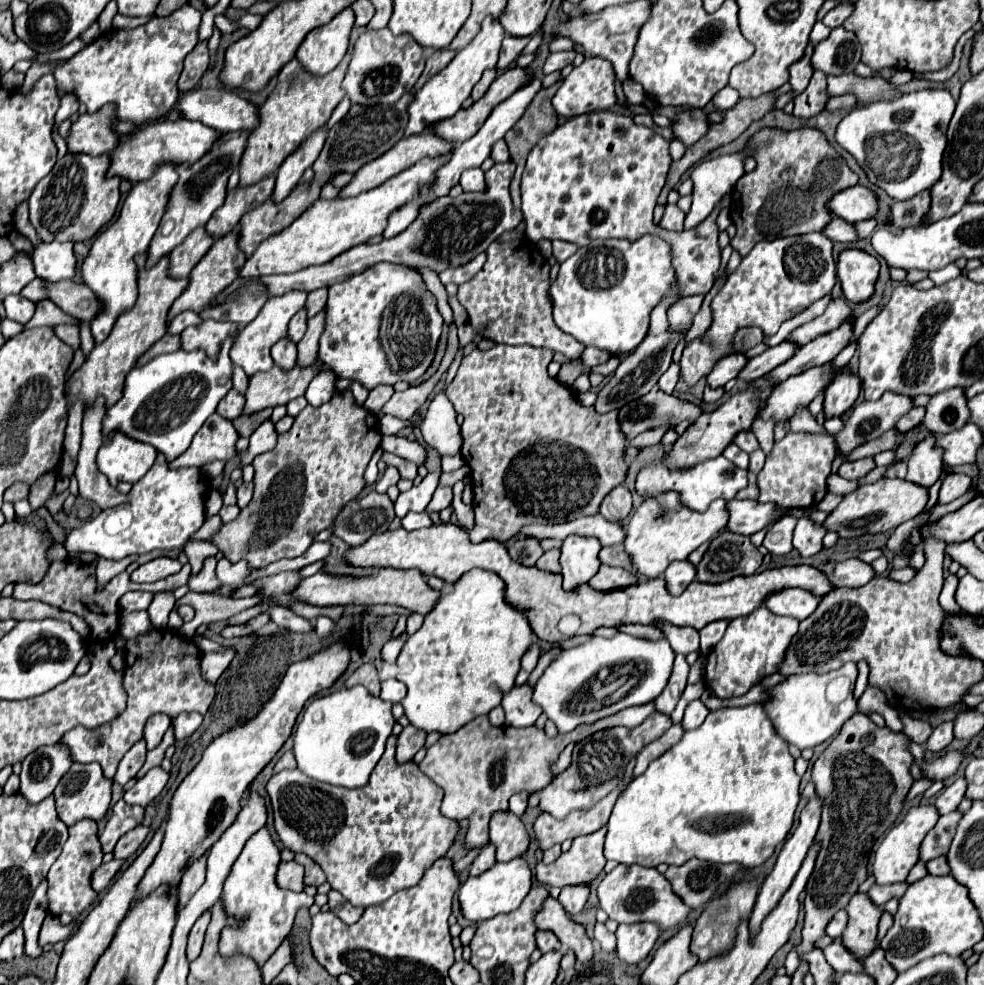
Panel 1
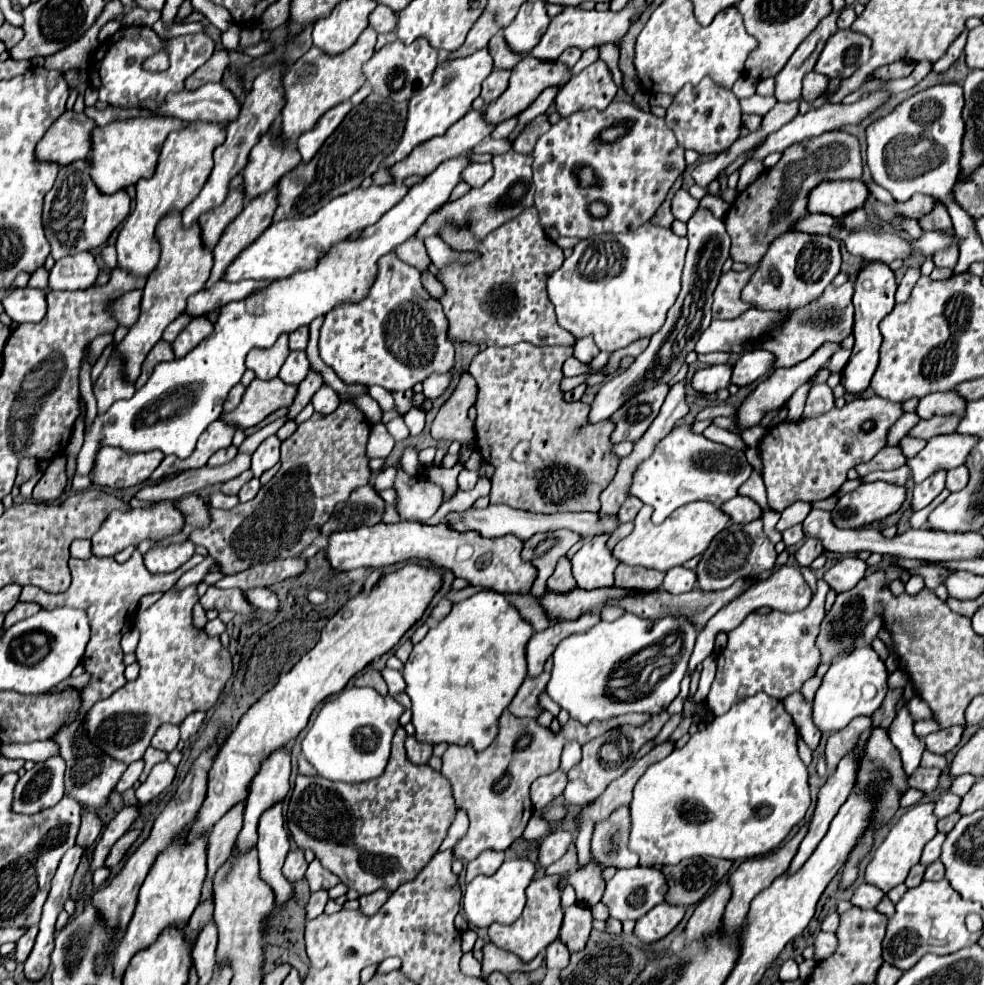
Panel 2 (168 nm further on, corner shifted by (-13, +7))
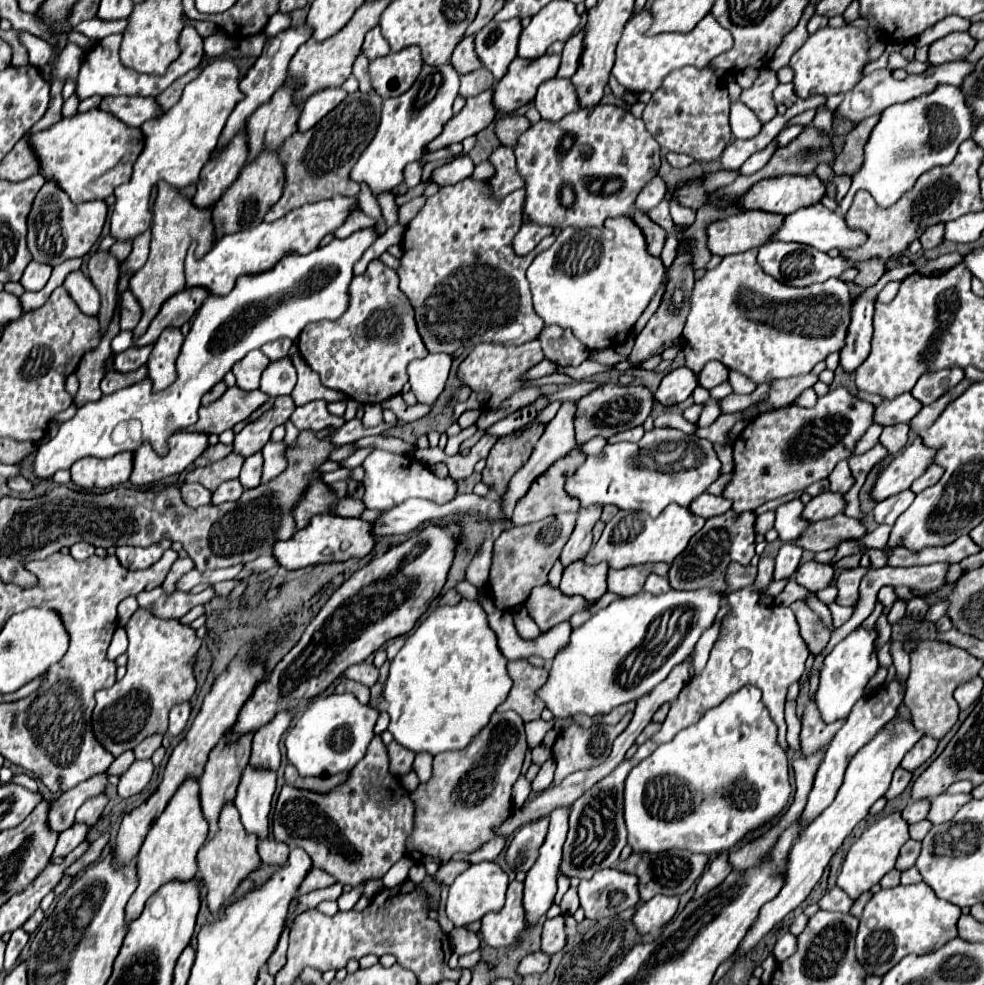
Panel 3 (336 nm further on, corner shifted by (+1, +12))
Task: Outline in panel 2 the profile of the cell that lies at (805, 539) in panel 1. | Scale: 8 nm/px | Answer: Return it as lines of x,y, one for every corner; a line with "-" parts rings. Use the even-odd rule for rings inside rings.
806,539
804,545
800,545
800,549
796,551
798,565
810,565
820,553
822,553
820,541
816,541
816,539

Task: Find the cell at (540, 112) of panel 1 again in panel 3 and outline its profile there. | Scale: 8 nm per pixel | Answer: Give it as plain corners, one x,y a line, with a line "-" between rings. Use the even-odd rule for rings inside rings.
510,114
510,116
504,116
504,118
498,118
496,120
496,136
500,140
502,146
514,146
518,136
522,132
526,132
532,124
528,122
526,116
516,116
516,114

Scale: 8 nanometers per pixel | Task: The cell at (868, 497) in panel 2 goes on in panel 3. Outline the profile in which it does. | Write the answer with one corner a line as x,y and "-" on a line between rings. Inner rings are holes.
822,492
818,496
814,496
802,510
802,518
806,522
816,522
816,520
824,520
824,518
832,518
834,514
842,512
846,506
842,494
834,494
834,492

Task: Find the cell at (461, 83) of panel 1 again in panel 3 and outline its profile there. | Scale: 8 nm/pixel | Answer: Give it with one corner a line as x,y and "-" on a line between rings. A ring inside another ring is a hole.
450,64
442,66
422,66
420,76
414,86
398,98
386,98
382,106
382,118
374,140
362,152
354,168
350,170
350,180
364,182
372,190
372,196
392,192
404,182
404,168
410,162
428,164
432,158
426,154
426,146
444,130
444,124
452,118
452,102
458,96
460,76

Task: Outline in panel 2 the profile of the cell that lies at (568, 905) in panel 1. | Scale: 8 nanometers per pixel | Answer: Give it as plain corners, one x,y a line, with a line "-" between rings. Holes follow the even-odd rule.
574,903
564,911
564,923
560,929
560,941
574,951
582,951
592,931
592,911
588,905

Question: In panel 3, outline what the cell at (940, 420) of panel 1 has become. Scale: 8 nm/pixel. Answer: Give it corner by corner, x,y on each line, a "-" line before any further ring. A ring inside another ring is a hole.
902,394
896,396
894,400
882,400
880,406
876,406
874,412
874,424
880,426
892,426
892,424
908,424
918,412
920,412
922,404
912,398
912,394

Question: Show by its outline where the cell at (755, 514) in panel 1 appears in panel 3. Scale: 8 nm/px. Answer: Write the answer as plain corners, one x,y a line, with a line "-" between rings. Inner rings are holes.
702,494
698,498
694,498
690,502
690,512
694,512
694,516
702,516
702,518
712,518
718,514
724,514
730,510
730,500
724,500
722,496
712,496
712,494

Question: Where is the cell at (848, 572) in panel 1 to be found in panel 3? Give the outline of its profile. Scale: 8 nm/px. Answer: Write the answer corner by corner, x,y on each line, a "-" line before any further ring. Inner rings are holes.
814,560
804,562
804,564
798,566
798,570
794,574
794,580
802,588
806,588
808,592
822,590
822,588
826,588
834,580
834,566
830,566
830,564
818,564

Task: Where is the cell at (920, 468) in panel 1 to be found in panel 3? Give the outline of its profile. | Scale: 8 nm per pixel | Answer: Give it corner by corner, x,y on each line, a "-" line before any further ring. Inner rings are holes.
904,490
900,494
896,494
896,496
890,496
890,498
882,500
882,502
878,502
876,508
874,508
874,520
878,524
890,524
892,526
894,520
912,504
914,496
916,496
914,492

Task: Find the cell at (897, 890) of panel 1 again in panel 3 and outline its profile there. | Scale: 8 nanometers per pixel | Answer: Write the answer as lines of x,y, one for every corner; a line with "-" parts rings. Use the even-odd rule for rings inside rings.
840,888
828,890
828,892
818,900
820,910
828,910
828,912
848,912
852,904
854,904
854,902
852,902
852,900
846,896
846,892
840,890

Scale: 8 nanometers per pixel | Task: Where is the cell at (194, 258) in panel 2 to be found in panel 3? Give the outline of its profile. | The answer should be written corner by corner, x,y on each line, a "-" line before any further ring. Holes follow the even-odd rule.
164,180
158,182
158,196
156,196
152,212
154,212
154,224
152,224
152,244
150,244
148,262
130,278
130,290
144,308
142,320
134,328
136,338
146,332
152,318
160,312
162,304
176,292
184,290
184,284
186,284
184,258
186,258
188,246
196,240
198,242
196,256
202,256
214,246
214,240
216,240
212,208
208,208
206,212
202,212
200,208
194,208
190,198
184,198
178,188
166,184

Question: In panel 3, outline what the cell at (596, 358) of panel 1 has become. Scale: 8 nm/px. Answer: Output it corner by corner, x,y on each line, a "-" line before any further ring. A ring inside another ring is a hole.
544,326
540,336
544,358
558,366
580,366
588,358
588,350
572,336
570,330
558,326

